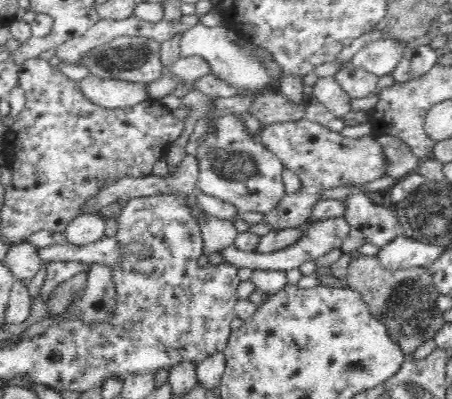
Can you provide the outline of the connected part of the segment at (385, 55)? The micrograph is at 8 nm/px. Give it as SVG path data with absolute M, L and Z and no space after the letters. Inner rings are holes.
M381 38L359 49L349 61L349 65L353 69L363 69L381 77L396 68L406 47L407 42Z

